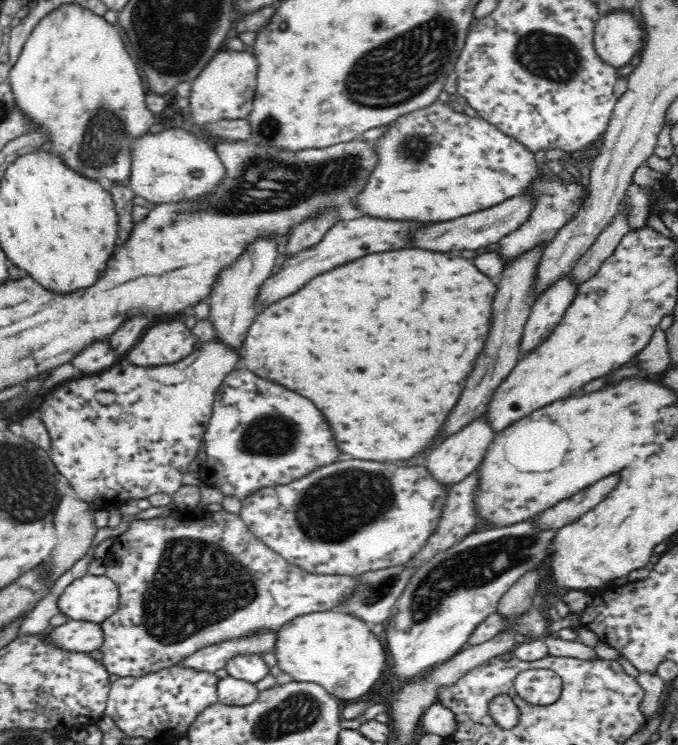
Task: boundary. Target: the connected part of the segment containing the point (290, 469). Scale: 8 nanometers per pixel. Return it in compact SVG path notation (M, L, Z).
M242 365L216 391L203 441L207 456L201 469L203 483L240 500L260 488L289 484L343 458L328 422L308 398L254 376Z

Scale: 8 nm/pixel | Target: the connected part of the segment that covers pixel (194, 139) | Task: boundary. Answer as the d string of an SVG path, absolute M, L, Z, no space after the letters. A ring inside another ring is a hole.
M182 128L143 135L132 144L131 159L128 186L135 196L154 204L206 196L224 178L224 166L212 144Z

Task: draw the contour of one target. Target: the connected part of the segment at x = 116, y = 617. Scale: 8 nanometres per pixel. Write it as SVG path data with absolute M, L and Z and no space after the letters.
M197 506L191 508L178 507L170 515L164 517L133 520L128 531L112 538L109 551L101 559L106 567L105 575L116 583L120 591L118 610L110 616L110 619L99 625L102 627L102 633L104 633L104 640L99 648L102 652L101 663L106 667L108 674L116 674L120 677L146 676L179 664L186 656L194 654L201 648L233 641L234 639L247 639L266 631L278 632L280 628L284 627L284 624L291 623L298 616L305 616L311 612L335 610L356 586L356 577L312 574L302 570L299 566L290 564L254 535L238 513L231 513L226 509L222 509L220 512L212 512Z

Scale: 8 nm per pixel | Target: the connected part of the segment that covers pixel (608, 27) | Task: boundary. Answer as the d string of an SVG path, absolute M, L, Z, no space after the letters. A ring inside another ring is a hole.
M626 9L603 10L603 14L597 20L593 34L593 43L599 57L607 64L616 67L617 70L630 64L634 56L641 55L646 41L647 31L643 19L638 19L631 10Z

